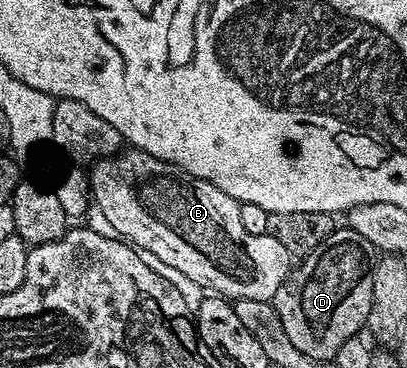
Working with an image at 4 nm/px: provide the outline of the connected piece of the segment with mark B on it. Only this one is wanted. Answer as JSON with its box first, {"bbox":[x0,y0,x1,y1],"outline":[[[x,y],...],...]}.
{"bbox":[88,148,291,302],"outline":[[[132,148],[92,163],[88,179],[92,201],[107,216],[107,224],[116,237],[132,244],[138,251],[151,252],[168,267],[183,272],[188,279],[195,280],[214,295],[230,300],[242,298],[267,302],[279,292],[283,280],[289,275],[291,255],[287,248],[270,234],[251,236],[251,232],[246,232],[239,216],[241,203],[227,196],[227,192],[219,192],[215,184],[207,184],[207,180],[199,180],[186,170]]]}

